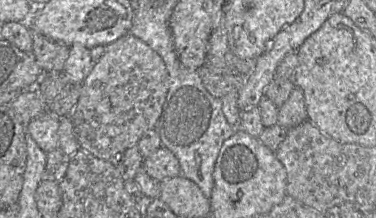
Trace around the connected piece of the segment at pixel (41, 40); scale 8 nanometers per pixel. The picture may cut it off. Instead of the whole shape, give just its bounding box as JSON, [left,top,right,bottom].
[32,28,69,74]

